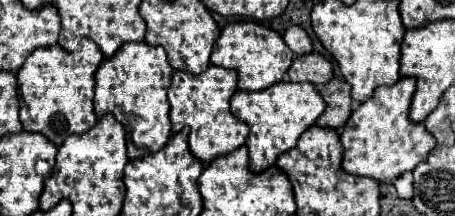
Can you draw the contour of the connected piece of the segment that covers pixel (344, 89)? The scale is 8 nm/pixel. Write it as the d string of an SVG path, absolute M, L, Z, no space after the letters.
M333 78L325 86L319 86L319 94L325 100L327 108L317 118L315 124L335 128L335 130L343 128L351 114L351 86L345 80Z

